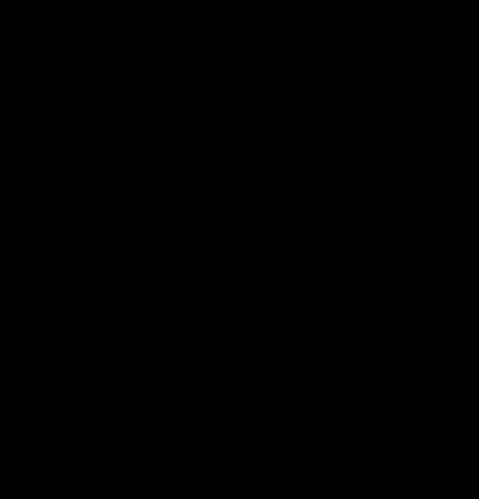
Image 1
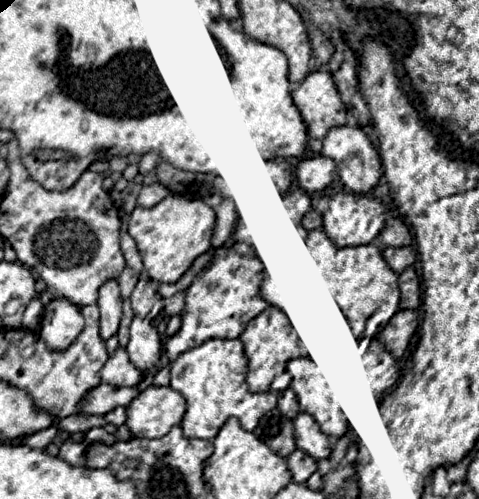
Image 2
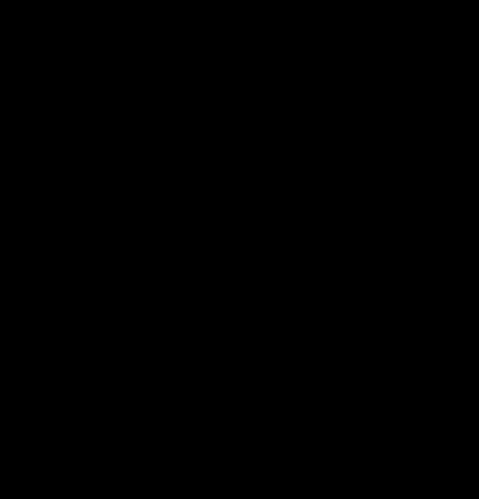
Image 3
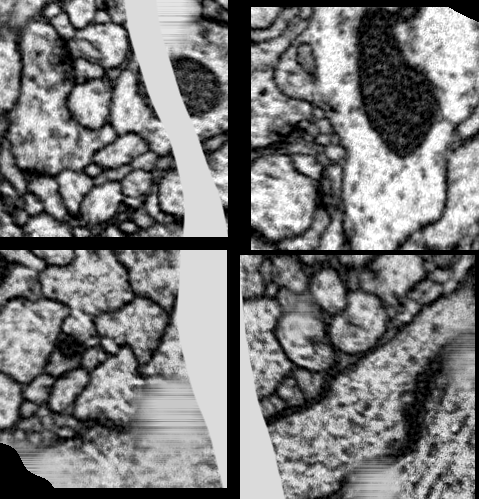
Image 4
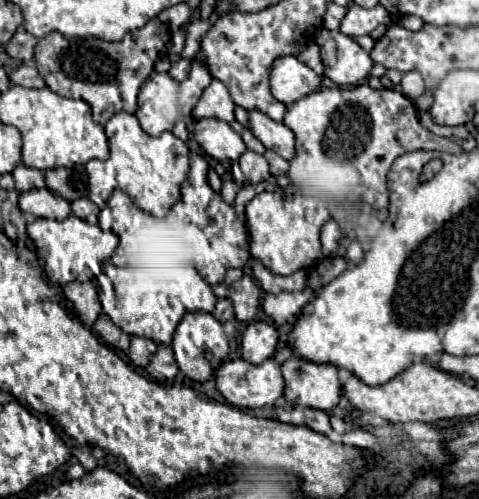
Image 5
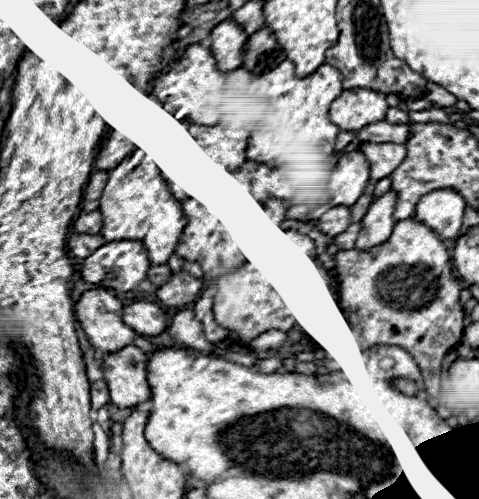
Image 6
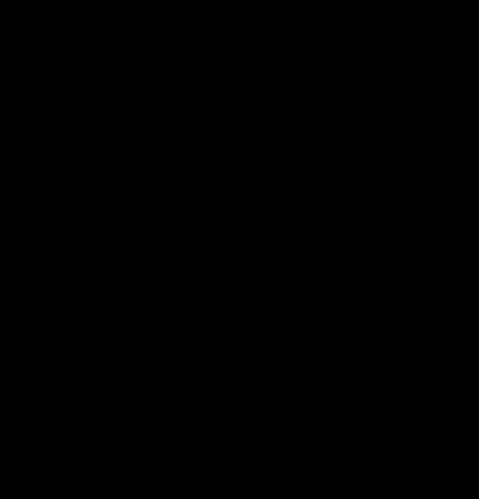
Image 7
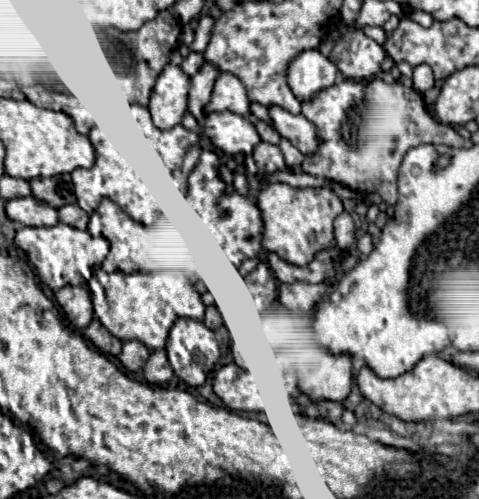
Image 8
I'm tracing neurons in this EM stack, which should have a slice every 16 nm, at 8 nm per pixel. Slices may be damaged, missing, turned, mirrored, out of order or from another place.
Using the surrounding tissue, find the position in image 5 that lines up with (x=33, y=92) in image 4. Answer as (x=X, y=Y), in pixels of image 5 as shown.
(x=263, y=23)

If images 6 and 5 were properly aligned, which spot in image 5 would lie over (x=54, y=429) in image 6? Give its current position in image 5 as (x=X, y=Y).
(x=333, y=484)

